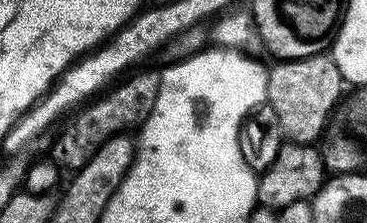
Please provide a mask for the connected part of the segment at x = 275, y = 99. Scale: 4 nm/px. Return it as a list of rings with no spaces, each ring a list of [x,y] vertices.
[[[284,60],[276,64],[273,70],[267,71],[267,105],[272,106],[285,139],[312,144],[317,141],[315,138],[323,132],[332,105],[340,98],[341,83],[339,81],[336,81],[337,83],[308,82],[308,70],[304,66],[307,65],[300,60]]]

